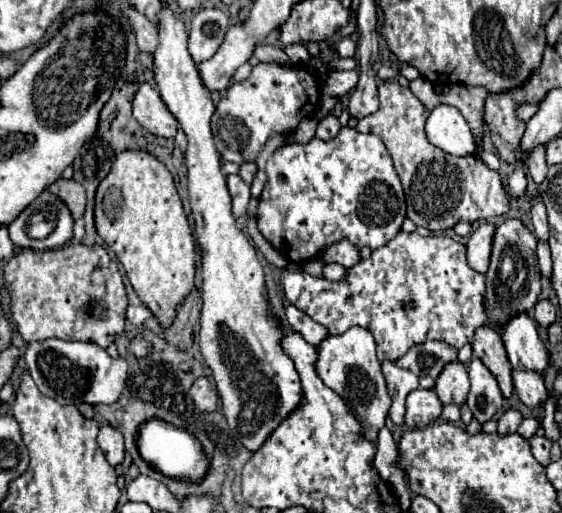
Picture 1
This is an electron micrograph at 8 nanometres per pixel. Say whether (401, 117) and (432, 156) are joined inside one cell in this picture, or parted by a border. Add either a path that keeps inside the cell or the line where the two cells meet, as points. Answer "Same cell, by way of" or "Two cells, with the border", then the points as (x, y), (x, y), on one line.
Same cell, by way of (414, 140)

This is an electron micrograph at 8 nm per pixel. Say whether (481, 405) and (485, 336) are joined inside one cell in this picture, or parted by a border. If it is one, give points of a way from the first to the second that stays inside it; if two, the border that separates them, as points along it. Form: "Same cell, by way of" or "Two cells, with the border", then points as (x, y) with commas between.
Two cells, with the border (473, 357), (480, 359), (490, 370), (490, 373), (494, 375), (500, 386), (503, 398)

